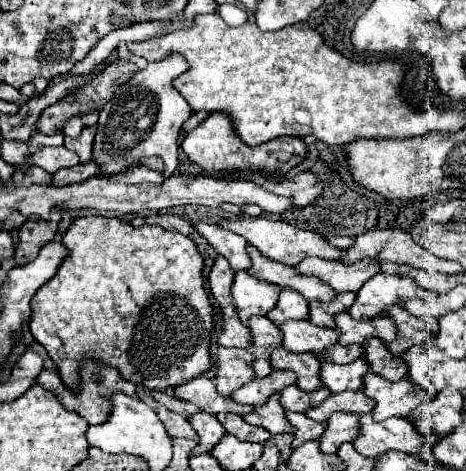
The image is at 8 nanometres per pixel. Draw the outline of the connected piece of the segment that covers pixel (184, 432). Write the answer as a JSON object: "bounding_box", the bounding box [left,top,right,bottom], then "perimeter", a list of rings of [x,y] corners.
{"bounding_box":[137,389,198,441],"perimeter":[[[138,389],[137,395],[142,401],[146,401],[146,403],[156,411],[156,415],[166,423],[168,435],[170,435],[172,439],[174,439],[174,437],[184,437],[184,439],[194,439],[194,441],[198,441],[198,435],[194,433],[194,429],[190,427],[190,423],[186,421],[186,417],[176,415],[176,413],[168,411],[166,407],[162,407],[160,403],[156,403],[146,389]]]}

